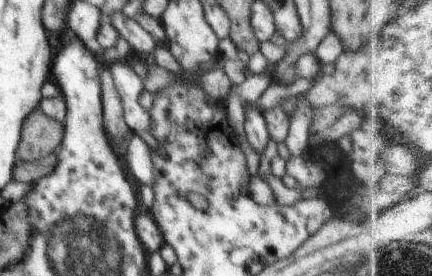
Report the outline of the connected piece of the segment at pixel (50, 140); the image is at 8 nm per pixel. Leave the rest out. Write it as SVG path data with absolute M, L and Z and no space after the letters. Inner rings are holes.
M40 108L26 116L16 150L17 159L34 161L57 154L64 139L64 124L47 116Z

